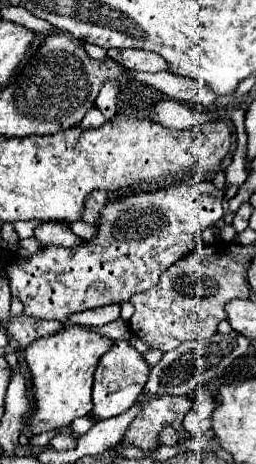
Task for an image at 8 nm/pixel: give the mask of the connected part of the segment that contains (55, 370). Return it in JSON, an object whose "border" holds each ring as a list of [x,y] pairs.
{"border":[[[65,325],[61,331],[41,337],[25,349],[25,359],[33,375],[35,411],[29,417],[29,429],[39,435],[49,429],[69,425],[91,411],[93,373],[99,359],[111,349],[113,339],[83,325]]]}

